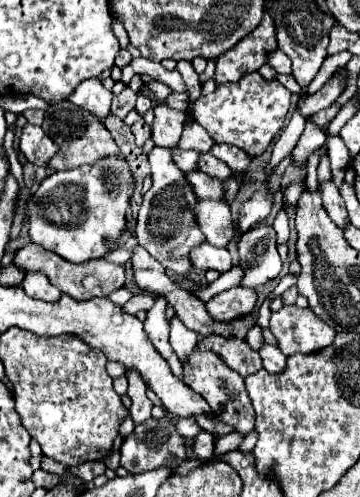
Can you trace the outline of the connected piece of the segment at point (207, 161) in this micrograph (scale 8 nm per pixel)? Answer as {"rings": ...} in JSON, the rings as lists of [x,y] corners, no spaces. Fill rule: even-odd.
{"rings":[[[200,154],[200,170],[202,172],[206,172],[208,176],[212,176],[212,178],[218,178],[218,180],[228,180],[230,178],[230,168],[228,168],[228,164],[224,164],[222,160],[218,160],[218,158],[214,158],[212,154]]]}

